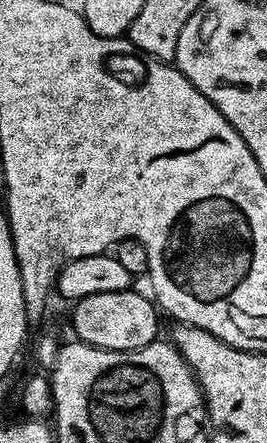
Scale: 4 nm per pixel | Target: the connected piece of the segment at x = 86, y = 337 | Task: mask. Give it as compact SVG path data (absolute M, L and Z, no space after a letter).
M137 291L93 293L93 297L74 300L72 307L75 308L71 311L71 327L76 335L74 338L78 342L100 347L103 351L132 351L156 342L160 338L160 312L148 296L147 300L145 296L138 295Z

